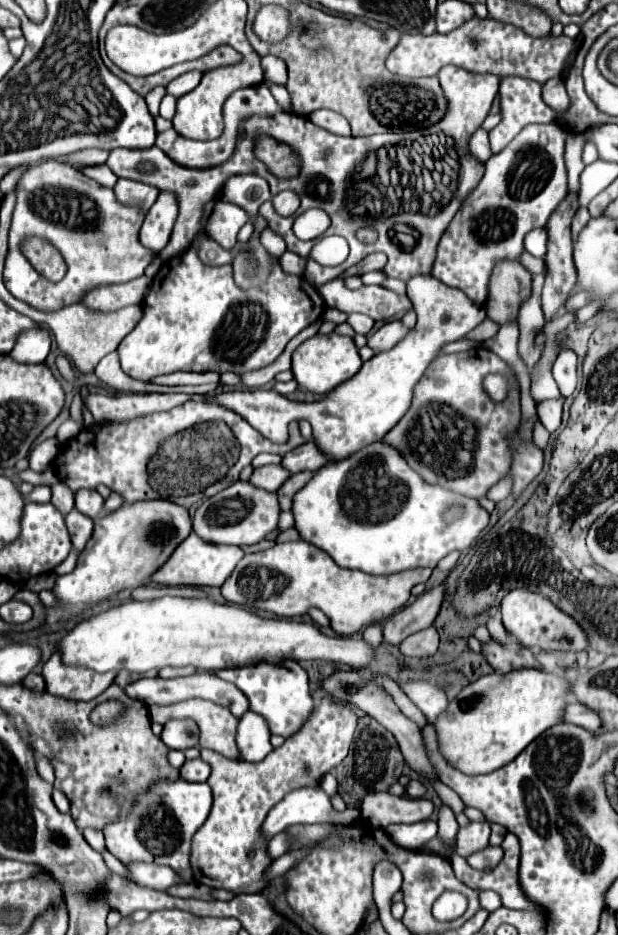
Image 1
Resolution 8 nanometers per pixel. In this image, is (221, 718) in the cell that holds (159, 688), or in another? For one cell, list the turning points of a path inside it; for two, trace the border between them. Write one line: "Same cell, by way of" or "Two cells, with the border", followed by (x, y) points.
Two cells, with the border (148, 706), (165, 706), (179, 703), (179, 701), (186, 701), (187, 699), (201, 698), (227, 706), (235, 717), (240, 718)

